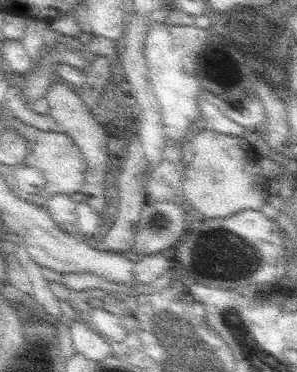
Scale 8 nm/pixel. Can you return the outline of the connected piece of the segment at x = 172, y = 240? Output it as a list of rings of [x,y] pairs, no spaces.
[[[180,200],[170,202],[148,202],[140,212],[140,220],[136,224],[136,236],[128,256],[134,260],[162,254],[162,250],[170,250],[176,246],[180,238],[188,230],[188,216],[180,208]]]

